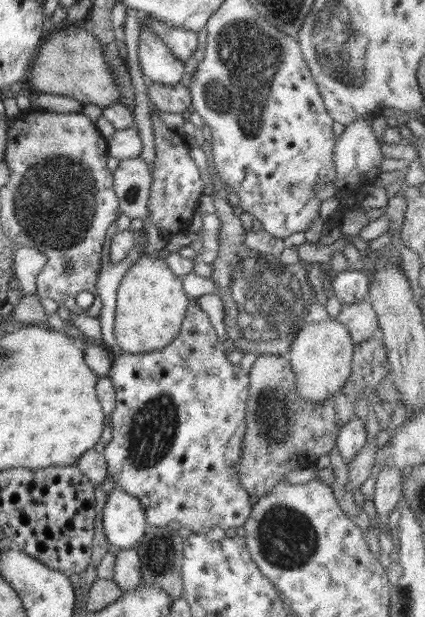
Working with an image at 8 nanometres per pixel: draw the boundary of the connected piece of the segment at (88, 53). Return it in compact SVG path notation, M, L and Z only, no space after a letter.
M66 26L55 28L46 34L39 53L35 55L29 76L32 92L67 96L82 104L94 103L100 108L119 102L119 86L111 64L105 58L103 44L90 32L88 26Z

